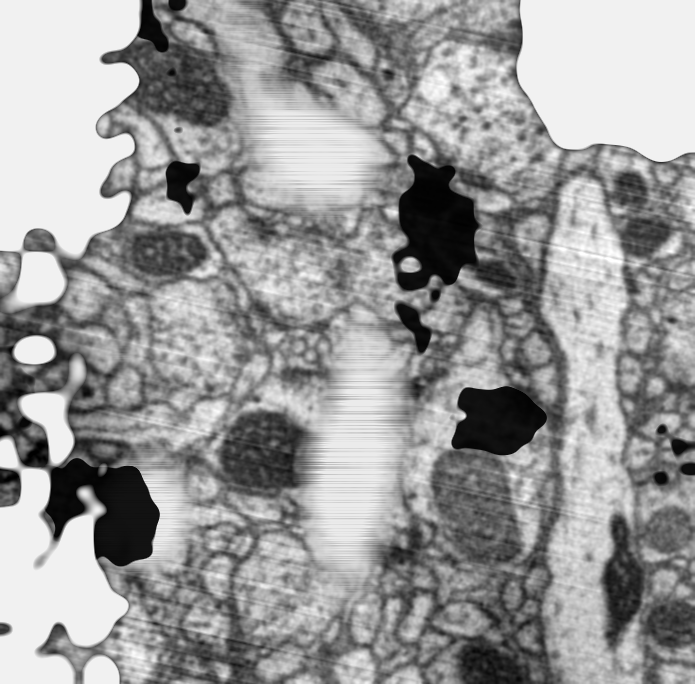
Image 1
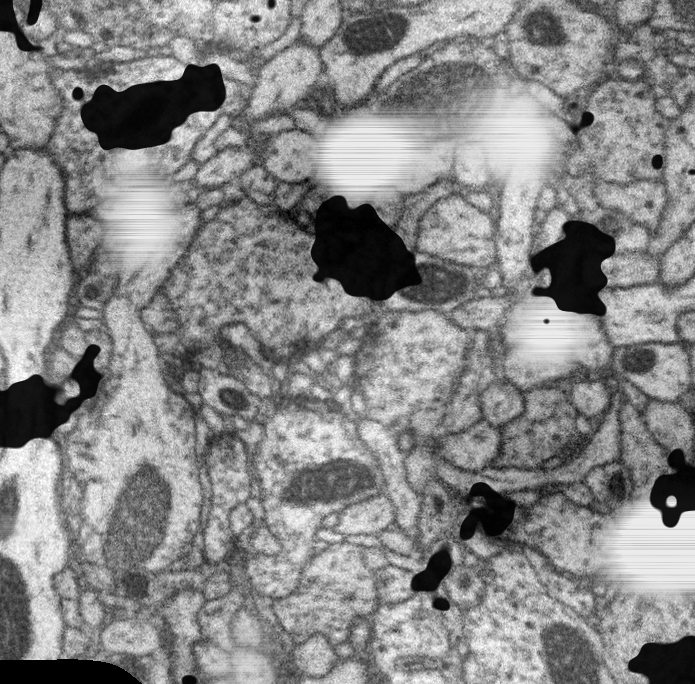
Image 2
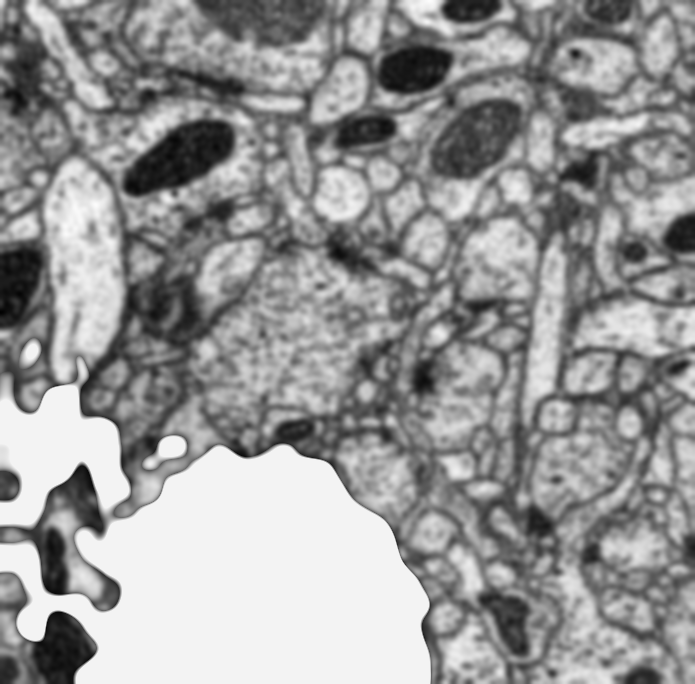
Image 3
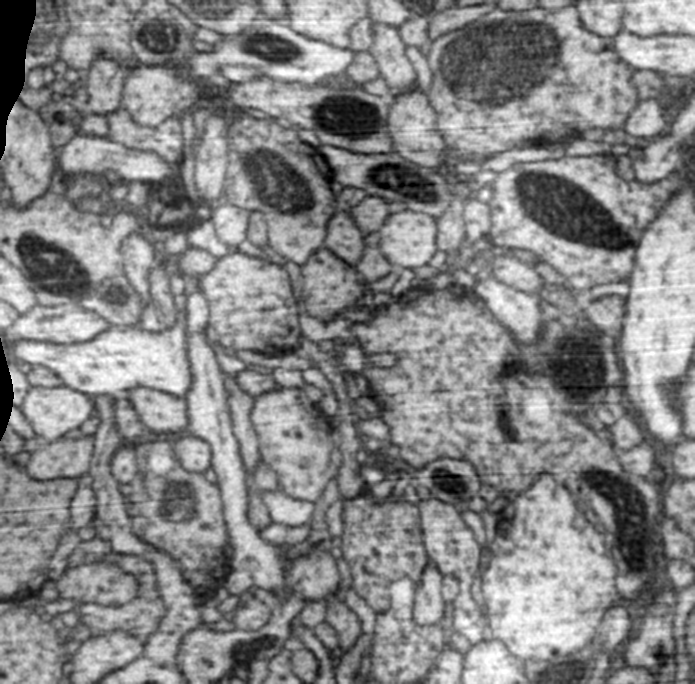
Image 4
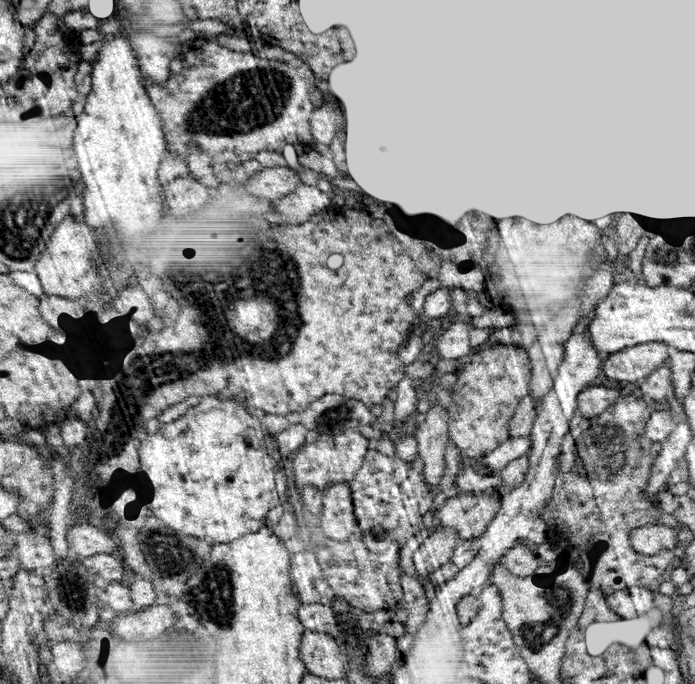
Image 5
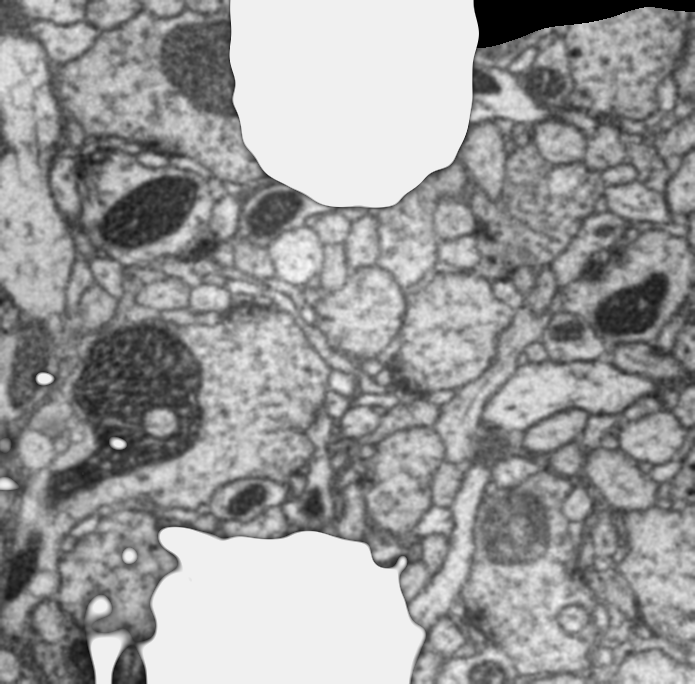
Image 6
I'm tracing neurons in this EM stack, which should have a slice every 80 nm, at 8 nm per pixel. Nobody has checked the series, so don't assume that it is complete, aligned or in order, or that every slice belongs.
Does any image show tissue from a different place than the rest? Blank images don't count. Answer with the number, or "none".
none

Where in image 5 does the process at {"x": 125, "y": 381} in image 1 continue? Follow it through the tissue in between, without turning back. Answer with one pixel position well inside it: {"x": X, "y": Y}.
{"x": 593, "y": 400}

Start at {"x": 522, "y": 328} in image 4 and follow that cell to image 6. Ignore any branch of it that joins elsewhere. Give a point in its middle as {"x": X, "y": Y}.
{"x": 204, "y": 298}

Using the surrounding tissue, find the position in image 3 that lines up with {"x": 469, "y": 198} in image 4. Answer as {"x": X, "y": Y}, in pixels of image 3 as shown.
{"x": 286, "y": 146}

